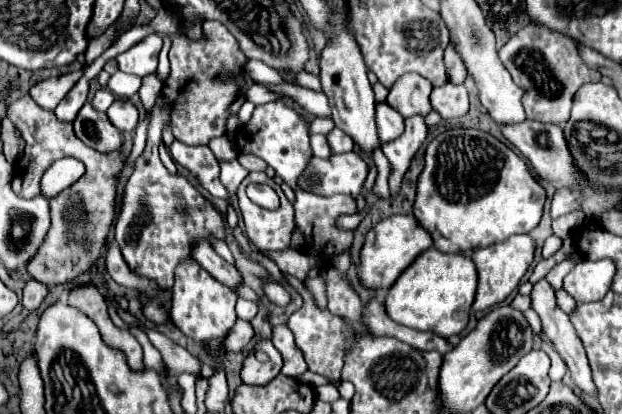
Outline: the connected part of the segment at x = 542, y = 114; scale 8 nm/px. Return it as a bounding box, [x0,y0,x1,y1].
[500,24,602,126]

